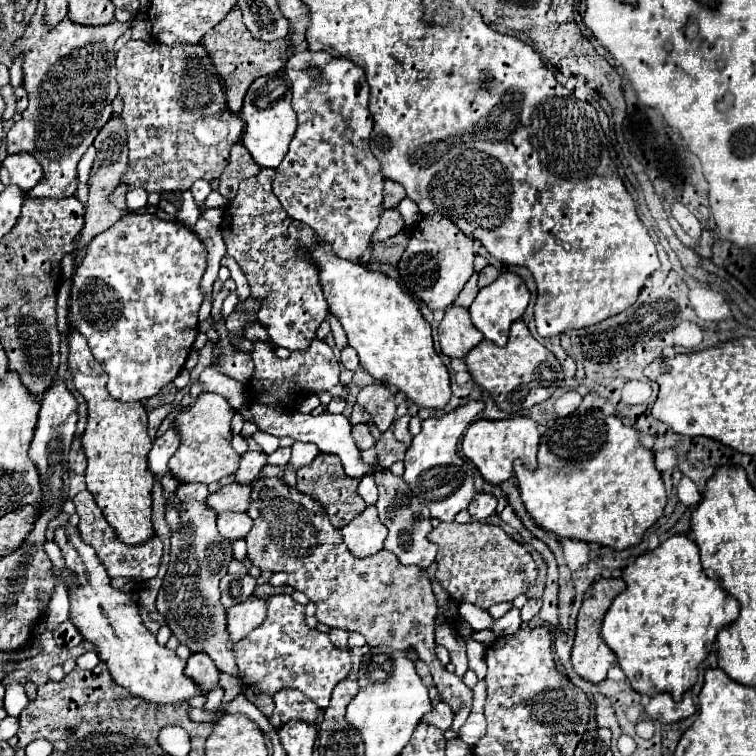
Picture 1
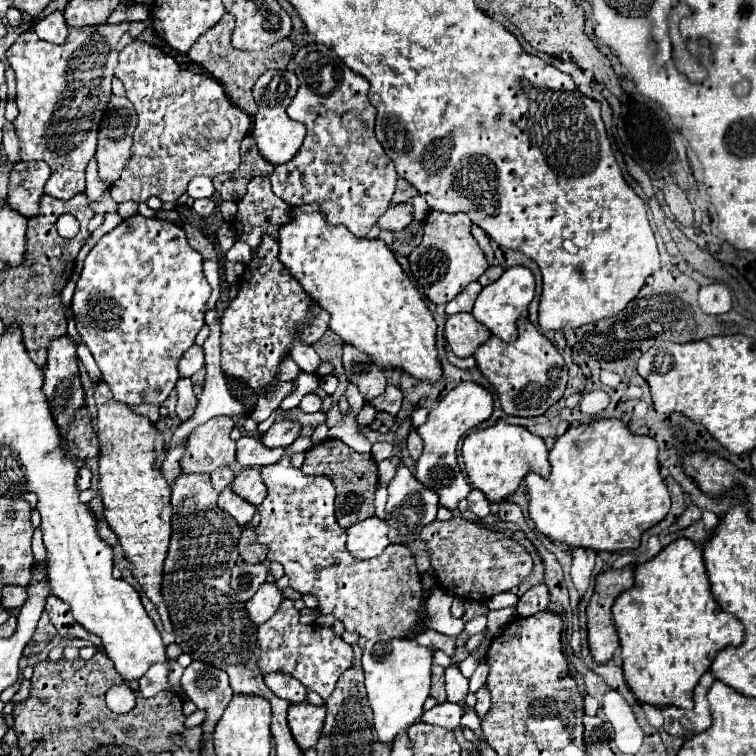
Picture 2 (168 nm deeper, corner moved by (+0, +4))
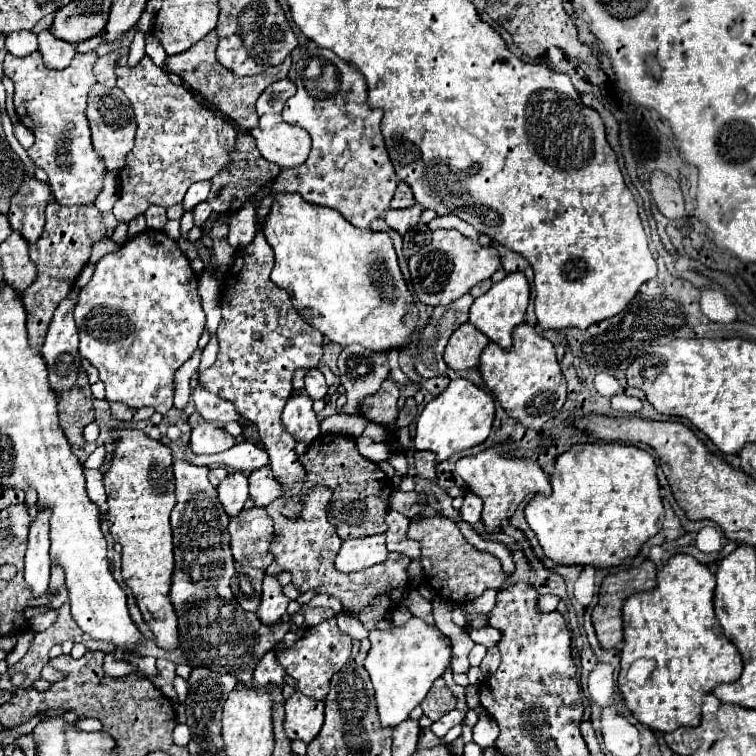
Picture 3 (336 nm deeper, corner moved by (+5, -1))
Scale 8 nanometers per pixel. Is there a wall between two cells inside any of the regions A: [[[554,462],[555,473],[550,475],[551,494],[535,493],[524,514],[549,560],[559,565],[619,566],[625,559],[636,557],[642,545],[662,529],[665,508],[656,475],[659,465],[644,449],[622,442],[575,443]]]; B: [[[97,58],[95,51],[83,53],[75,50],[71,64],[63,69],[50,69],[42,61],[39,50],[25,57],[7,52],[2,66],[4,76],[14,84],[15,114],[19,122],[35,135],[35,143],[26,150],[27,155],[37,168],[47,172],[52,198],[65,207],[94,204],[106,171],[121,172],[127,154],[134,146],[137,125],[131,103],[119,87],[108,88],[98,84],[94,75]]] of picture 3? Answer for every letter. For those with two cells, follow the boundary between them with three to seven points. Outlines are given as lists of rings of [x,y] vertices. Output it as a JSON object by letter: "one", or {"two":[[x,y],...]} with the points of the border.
{"A":"one","B":{"two":[[97,84],[88,92],[84,113],[90,129],[91,146],[106,170]]}}

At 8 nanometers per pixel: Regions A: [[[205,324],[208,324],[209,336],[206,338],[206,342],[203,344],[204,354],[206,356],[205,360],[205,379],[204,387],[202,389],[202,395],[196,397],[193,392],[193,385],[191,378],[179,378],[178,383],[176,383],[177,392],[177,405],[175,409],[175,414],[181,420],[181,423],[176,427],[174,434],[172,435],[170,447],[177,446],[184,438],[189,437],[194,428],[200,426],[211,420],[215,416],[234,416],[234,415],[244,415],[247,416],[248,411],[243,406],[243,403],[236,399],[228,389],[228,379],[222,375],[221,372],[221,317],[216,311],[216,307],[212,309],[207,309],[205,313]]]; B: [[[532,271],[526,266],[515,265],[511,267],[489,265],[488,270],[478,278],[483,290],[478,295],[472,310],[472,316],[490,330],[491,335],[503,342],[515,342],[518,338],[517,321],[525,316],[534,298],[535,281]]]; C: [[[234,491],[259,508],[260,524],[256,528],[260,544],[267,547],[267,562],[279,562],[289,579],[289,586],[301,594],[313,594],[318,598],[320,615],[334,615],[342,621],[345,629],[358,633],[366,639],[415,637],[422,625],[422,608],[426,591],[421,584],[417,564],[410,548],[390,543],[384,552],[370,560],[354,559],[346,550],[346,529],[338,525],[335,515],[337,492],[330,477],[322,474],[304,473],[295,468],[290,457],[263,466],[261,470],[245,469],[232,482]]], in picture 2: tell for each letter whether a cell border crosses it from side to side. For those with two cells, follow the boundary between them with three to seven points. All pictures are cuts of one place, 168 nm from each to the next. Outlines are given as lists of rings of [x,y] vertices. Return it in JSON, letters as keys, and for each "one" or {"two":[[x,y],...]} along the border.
{"A":{"two":[[198,397],[193,414],[181,421]]},"B":{"two":[[506,268],[498,279],[483,287]]},"C":{"two":[[261,470],[261,476],[267,488],[267,493],[256,506]]}}

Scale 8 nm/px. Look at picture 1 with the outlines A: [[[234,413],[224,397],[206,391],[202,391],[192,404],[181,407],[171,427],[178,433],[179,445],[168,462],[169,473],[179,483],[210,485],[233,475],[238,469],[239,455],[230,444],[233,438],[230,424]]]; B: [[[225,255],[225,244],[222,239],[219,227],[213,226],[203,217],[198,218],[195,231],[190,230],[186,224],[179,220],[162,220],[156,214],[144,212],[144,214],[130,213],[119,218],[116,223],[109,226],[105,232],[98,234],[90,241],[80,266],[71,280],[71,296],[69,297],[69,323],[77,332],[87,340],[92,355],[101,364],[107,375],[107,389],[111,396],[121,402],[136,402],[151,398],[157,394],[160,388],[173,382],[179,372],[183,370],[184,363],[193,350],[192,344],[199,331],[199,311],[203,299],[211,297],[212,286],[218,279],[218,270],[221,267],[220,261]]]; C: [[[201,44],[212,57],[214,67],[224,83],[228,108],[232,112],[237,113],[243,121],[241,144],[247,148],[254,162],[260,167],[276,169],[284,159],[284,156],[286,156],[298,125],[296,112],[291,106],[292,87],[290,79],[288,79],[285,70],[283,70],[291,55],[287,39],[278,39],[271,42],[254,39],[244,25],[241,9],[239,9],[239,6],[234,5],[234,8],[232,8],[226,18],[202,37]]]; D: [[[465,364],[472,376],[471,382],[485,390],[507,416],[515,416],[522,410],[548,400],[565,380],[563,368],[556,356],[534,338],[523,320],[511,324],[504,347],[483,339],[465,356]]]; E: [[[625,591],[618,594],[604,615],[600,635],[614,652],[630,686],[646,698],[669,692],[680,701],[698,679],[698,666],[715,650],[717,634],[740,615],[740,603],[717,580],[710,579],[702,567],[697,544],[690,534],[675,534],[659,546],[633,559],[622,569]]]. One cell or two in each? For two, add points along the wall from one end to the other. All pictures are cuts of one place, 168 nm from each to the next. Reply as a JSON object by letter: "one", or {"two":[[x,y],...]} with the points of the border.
{"A":"one","B":{"two":[[195,231],[206,251],[205,268],[199,282],[203,298]]},"C":{"two":[[282,69],[260,75],[246,89],[238,113]]},"D":"one","E":"one"}

